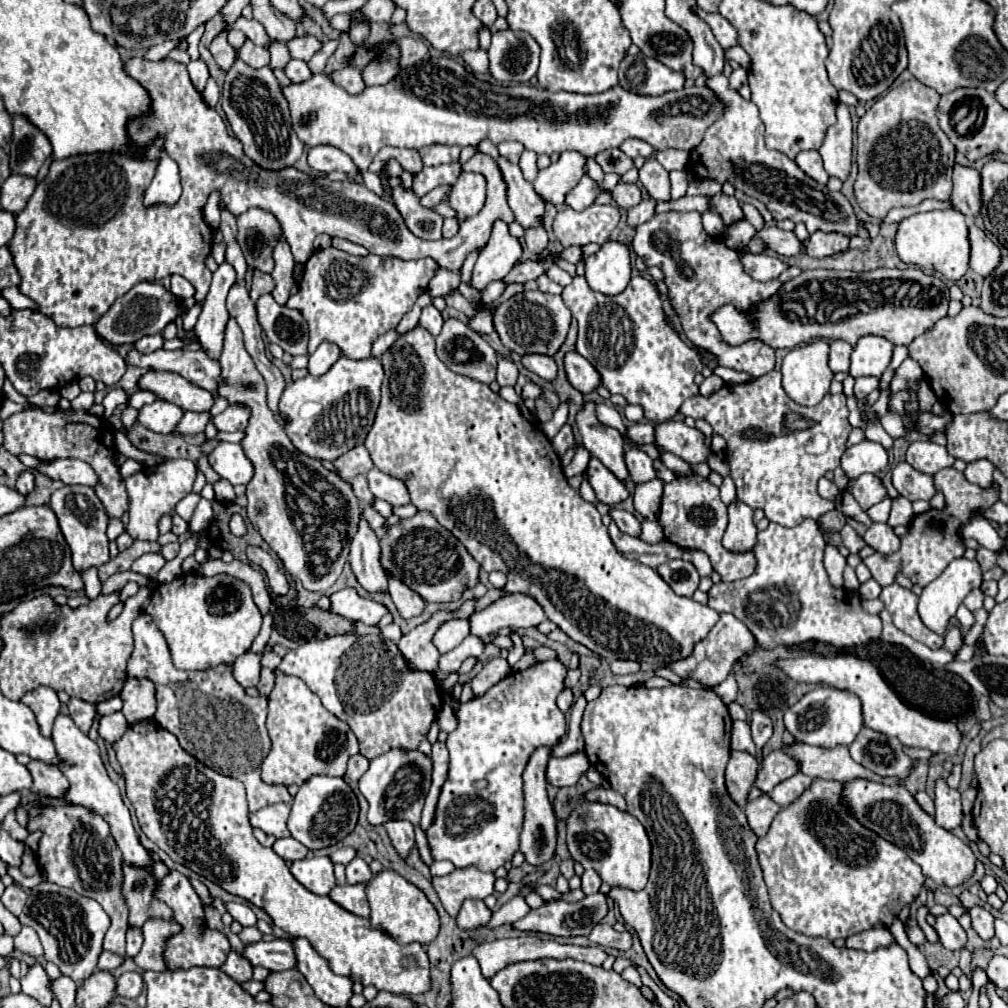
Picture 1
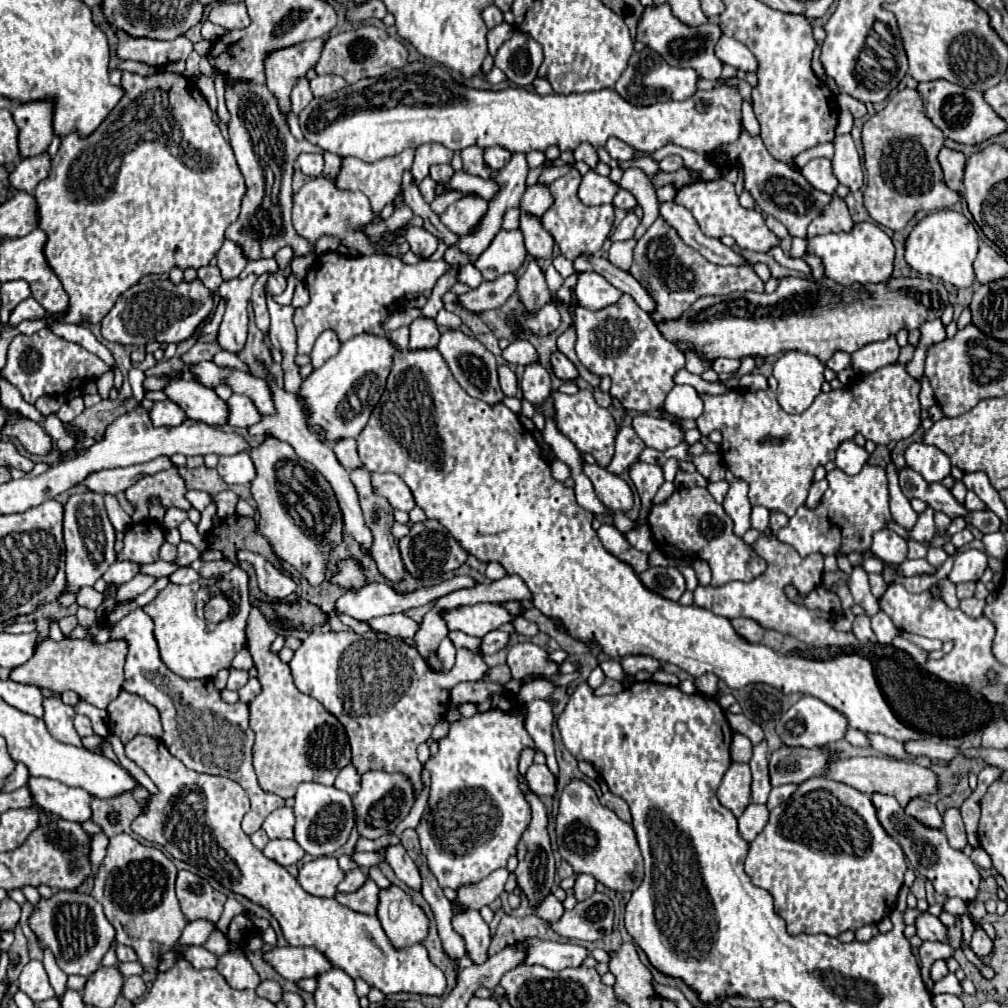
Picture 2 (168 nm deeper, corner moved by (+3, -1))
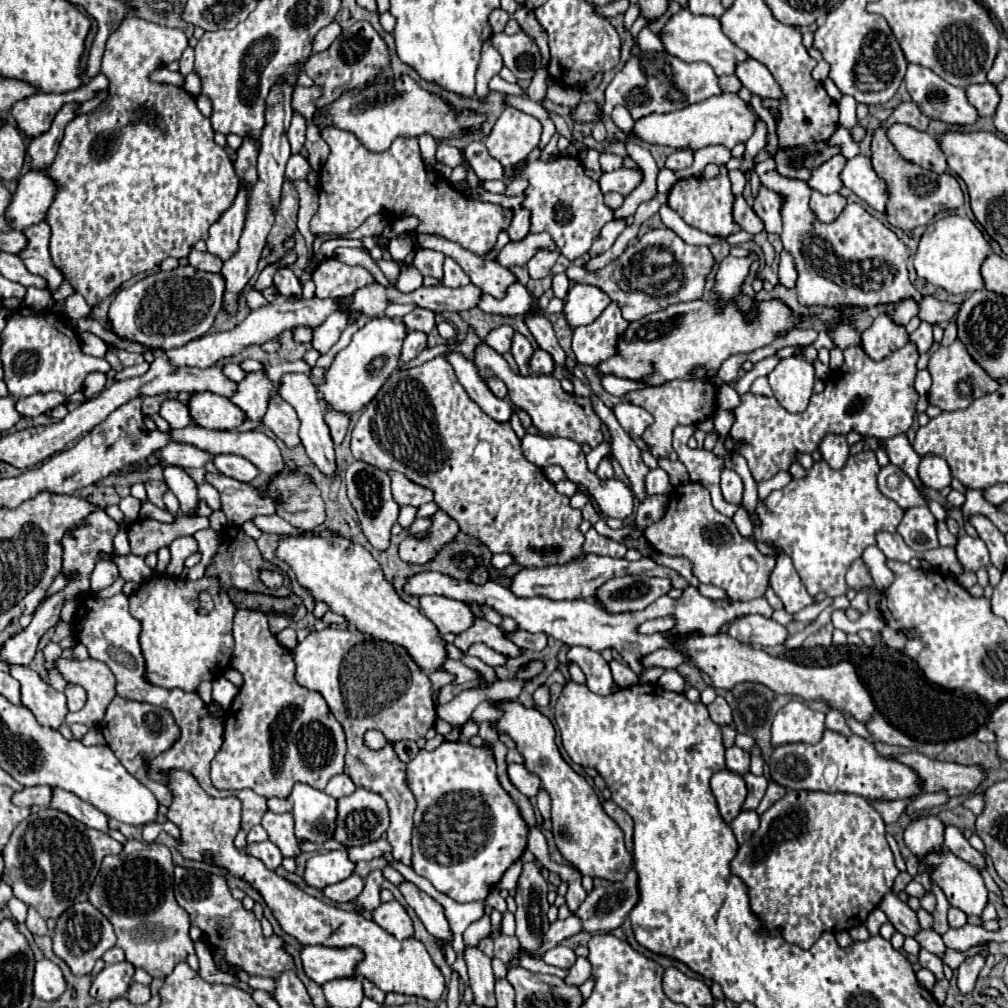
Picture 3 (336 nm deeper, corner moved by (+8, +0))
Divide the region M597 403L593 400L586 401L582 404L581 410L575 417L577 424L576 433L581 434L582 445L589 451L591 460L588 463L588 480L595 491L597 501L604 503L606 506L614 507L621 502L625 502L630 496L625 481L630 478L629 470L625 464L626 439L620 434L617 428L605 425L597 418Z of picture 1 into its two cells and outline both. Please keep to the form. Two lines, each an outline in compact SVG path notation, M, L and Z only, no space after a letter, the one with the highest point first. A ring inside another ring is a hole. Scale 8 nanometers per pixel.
M593 400L582 404L575 417L576 433L581 434L582 445L591 458L599 459L617 479L625 482L630 478L624 458L626 439L617 428L601 423L597 418L597 407Z
M591 458L588 463L588 480L595 491L597 501L614 507L630 496L625 482L617 479L599 459Z

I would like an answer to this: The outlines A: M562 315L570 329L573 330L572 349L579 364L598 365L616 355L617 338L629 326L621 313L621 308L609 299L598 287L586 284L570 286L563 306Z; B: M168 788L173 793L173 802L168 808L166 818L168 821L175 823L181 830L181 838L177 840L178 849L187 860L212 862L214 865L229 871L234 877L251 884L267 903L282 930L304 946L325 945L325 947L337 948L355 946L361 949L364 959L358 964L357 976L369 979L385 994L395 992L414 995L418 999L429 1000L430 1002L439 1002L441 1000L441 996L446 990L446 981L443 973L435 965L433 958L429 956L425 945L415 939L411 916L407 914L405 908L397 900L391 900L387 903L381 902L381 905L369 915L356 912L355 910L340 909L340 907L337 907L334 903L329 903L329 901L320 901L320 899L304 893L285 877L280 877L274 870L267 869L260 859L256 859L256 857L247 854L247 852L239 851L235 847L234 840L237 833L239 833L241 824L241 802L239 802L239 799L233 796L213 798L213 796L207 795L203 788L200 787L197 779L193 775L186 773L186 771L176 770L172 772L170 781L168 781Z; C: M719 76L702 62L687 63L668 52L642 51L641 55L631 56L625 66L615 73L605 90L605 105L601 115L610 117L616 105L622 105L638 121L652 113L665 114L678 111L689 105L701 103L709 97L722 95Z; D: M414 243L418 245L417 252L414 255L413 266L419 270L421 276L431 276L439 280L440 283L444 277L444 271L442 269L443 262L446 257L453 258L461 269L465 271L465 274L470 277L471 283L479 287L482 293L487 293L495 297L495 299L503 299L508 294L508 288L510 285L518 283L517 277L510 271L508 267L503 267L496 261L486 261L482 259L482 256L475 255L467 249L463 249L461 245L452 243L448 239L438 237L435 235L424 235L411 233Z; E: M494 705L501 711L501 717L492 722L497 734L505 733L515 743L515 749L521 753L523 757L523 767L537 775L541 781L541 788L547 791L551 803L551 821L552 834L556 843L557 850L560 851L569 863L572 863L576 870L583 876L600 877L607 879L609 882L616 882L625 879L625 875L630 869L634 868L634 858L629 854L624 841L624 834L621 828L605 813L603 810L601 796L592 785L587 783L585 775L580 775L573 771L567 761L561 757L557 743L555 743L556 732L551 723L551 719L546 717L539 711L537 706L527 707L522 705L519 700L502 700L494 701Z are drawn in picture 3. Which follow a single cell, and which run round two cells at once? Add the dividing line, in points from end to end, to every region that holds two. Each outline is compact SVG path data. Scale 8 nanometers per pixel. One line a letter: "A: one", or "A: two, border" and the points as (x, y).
A: two, border (612, 302), (590, 323), (581, 325), (573, 330)
B: two, border (369, 915), (374, 922), (397, 938), (414, 936)
C: one
D: two, border (418, 248), (430, 248), (446, 255)
E: one

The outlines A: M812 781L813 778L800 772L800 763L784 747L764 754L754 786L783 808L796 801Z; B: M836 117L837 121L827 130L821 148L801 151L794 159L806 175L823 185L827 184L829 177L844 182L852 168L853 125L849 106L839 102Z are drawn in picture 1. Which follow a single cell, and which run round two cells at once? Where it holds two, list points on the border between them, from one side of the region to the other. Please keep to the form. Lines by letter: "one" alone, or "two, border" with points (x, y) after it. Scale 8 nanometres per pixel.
A: two, border (799, 772), (781, 780), (767, 793)
B: two, border (818, 149), (823, 168), (830, 176)

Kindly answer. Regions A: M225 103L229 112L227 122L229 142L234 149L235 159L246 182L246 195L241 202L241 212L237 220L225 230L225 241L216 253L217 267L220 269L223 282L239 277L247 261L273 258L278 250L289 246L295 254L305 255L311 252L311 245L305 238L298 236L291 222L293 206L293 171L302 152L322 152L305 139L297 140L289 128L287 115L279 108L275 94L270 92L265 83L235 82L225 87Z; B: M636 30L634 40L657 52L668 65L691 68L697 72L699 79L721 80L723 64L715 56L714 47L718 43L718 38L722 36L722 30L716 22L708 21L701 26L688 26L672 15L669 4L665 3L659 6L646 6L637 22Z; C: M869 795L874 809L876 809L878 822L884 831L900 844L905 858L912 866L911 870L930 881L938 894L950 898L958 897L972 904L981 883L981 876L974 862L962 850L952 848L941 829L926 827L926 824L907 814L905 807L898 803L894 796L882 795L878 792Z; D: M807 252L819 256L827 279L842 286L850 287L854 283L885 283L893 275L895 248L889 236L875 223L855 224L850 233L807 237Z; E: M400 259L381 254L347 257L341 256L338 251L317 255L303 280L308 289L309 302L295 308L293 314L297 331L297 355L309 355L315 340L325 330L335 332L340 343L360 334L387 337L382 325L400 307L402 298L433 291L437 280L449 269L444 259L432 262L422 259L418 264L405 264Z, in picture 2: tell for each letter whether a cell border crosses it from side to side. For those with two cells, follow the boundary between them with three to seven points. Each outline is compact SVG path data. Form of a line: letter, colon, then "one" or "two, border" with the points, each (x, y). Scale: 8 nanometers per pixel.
A: two, border (225, 240), (232, 240), (241, 249), (247, 260)
B: one
C: one
D: one
E: one

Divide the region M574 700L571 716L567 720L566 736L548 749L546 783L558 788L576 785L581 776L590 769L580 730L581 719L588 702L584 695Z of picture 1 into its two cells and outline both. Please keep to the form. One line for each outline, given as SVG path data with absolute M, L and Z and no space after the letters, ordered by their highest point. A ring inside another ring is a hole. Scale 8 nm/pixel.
M584 695L574 700L571 716L567 720L566 736L559 743L552 745L548 749L548 756L550 758L563 758L573 755L573 753L584 752L584 740L582 739L580 724L588 702Z
M584 752L573 753L563 758L549 757L545 769L546 783L558 788L576 785L589 769L589 759Z

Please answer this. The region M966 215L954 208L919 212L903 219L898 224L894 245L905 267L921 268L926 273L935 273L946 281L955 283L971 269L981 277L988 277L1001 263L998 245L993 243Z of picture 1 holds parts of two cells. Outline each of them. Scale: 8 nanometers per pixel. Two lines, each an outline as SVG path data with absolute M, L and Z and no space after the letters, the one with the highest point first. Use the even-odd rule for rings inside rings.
M954 208L919 212L898 224L894 245L905 267L921 268L955 283L970 269L969 219Z
M973 222L969 223L970 269L981 277L988 277L1001 263L1002 255L998 245L993 243Z

